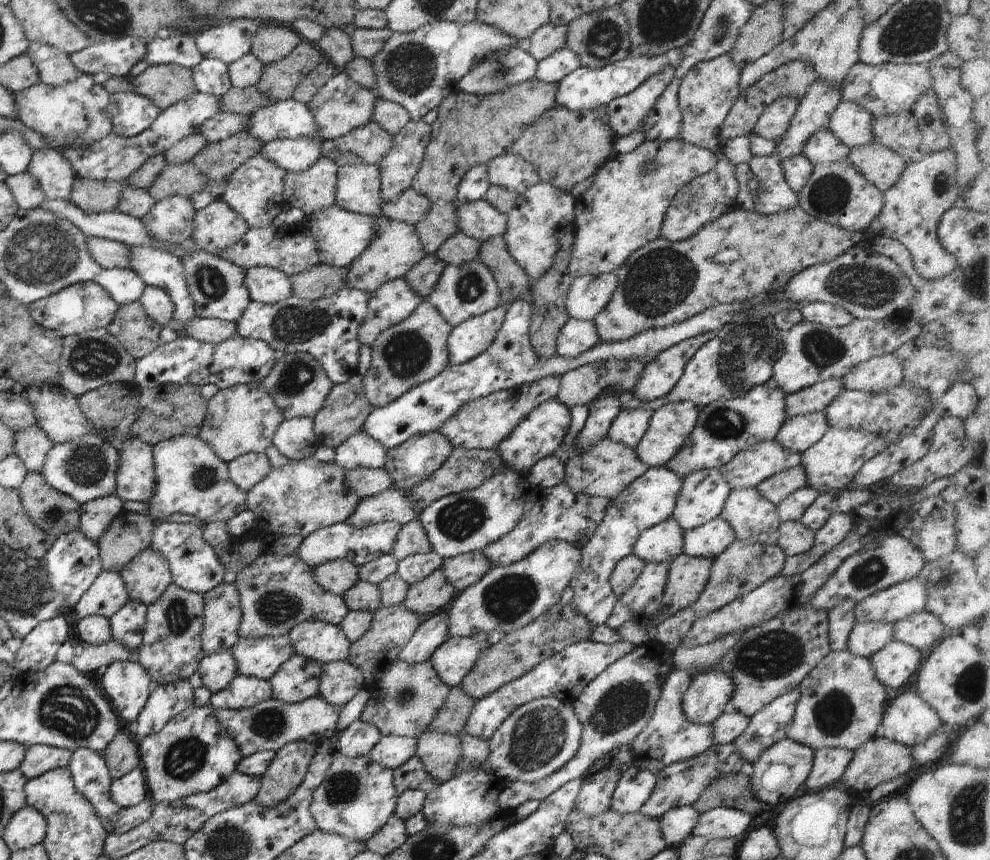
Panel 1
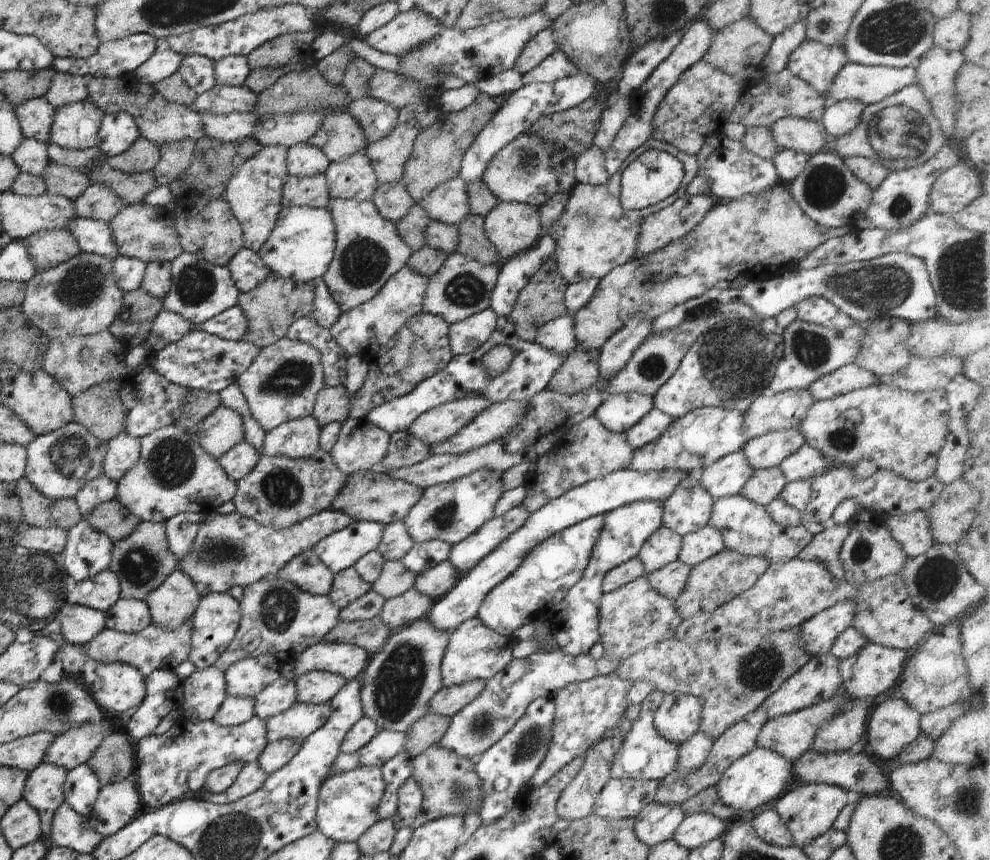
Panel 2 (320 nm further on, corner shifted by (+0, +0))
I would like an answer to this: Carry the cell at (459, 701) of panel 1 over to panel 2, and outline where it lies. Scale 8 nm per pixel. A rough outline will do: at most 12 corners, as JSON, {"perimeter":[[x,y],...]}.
{"perimeter":[[426,714],[404,734],[415,757],[439,744],[451,718]]}

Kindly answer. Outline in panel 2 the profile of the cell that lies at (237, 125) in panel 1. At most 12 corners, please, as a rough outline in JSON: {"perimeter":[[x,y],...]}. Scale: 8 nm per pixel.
{"perimeter":[[132,74],[83,76],[106,115],[135,119],[161,146],[205,135],[200,114]]}

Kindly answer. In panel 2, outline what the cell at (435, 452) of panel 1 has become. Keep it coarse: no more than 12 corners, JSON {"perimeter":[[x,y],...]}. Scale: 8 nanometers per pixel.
{"perimeter":[[407,430],[392,433],[382,466],[394,471],[429,454]]}

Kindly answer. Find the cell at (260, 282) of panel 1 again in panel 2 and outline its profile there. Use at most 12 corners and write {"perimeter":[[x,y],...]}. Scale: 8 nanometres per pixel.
{"perimeter":[[242,247],[227,264],[240,293],[269,274],[257,252]]}

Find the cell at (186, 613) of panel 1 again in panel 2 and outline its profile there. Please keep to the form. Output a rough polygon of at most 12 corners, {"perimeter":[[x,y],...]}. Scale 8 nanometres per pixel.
{"perimeter":[[176,568],[145,601],[168,630],[190,619],[200,599]]}

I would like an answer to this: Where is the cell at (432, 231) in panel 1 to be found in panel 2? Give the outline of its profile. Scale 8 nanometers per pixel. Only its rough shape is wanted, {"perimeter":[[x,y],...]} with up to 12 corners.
{"perimeter":[[416,202],[396,222],[397,233],[413,250],[426,245],[432,222]]}

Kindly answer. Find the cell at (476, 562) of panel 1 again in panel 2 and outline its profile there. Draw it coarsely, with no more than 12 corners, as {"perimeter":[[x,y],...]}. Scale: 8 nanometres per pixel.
{"perimeter":[[449,560],[416,575],[413,588],[435,602],[462,574]]}

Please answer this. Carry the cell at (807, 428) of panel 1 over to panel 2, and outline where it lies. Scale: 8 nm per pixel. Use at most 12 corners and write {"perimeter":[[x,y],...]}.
{"perimeter":[[797,428],[772,431],[743,446],[748,464],[769,469],[804,445]]}

